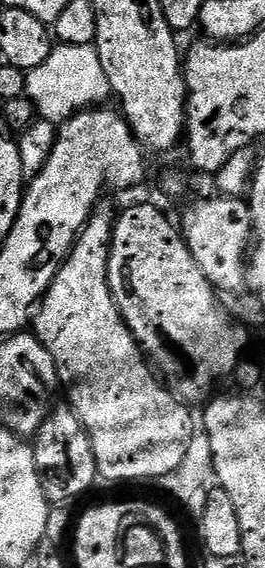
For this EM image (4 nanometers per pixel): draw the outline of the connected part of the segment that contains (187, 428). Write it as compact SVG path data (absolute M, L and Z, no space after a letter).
M100 204L91 211L91 218L83 225L75 247L71 249L71 254L63 262L53 284L43 295L43 301L34 311L33 333L41 340L49 356L53 356L55 366L59 369L60 383L66 389L67 386L71 389L69 405L86 428L93 444L98 477L108 478L111 482L135 482L138 478L156 480L173 472L185 460L197 426L196 423L191 423L192 411L174 398L157 377L115 307L107 279L107 265L116 217L116 211L111 211L106 204Z

